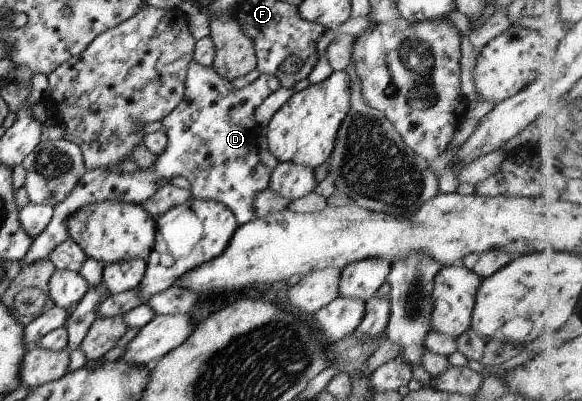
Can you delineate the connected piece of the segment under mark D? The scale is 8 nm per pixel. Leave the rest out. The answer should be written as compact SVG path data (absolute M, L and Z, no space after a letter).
M191 60L184 79L182 100L160 121L167 136L163 153L156 156L147 170L137 169L133 174L117 169L87 170L69 195L54 205L49 223L32 239L27 253L19 261L20 267L44 260L54 247L68 238L64 223L76 209L105 200L142 204L158 187L178 175L189 182L191 197L218 201L230 209L237 226L251 221L255 194L268 187L271 173L257 156L256 141L260 127L254 120L254 109L279 87L276 77L259 74L249 85L235 89L229 80L219 77L213 68L200 66Z

